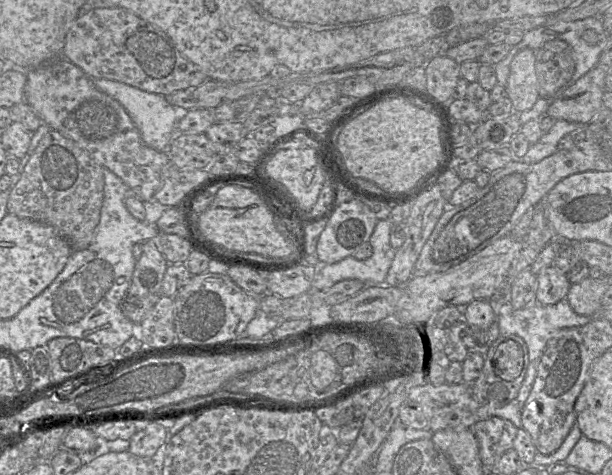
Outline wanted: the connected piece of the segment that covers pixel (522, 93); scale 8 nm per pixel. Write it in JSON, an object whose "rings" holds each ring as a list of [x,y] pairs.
{"rings":[[[525,48],[515,55],[510,64],[505,89],[514,112],[530,109],[540,97],[535,61],[535,50]]]}

